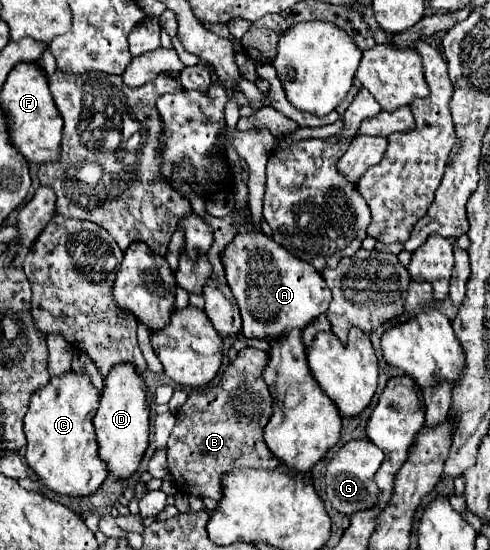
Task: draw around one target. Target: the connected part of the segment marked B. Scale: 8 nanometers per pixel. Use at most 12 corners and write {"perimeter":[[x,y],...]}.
{"perimeter":[[238,352],[176,410],[168,470],[222,498],[234,468],[278,468],[262,432],[268,354]]}

